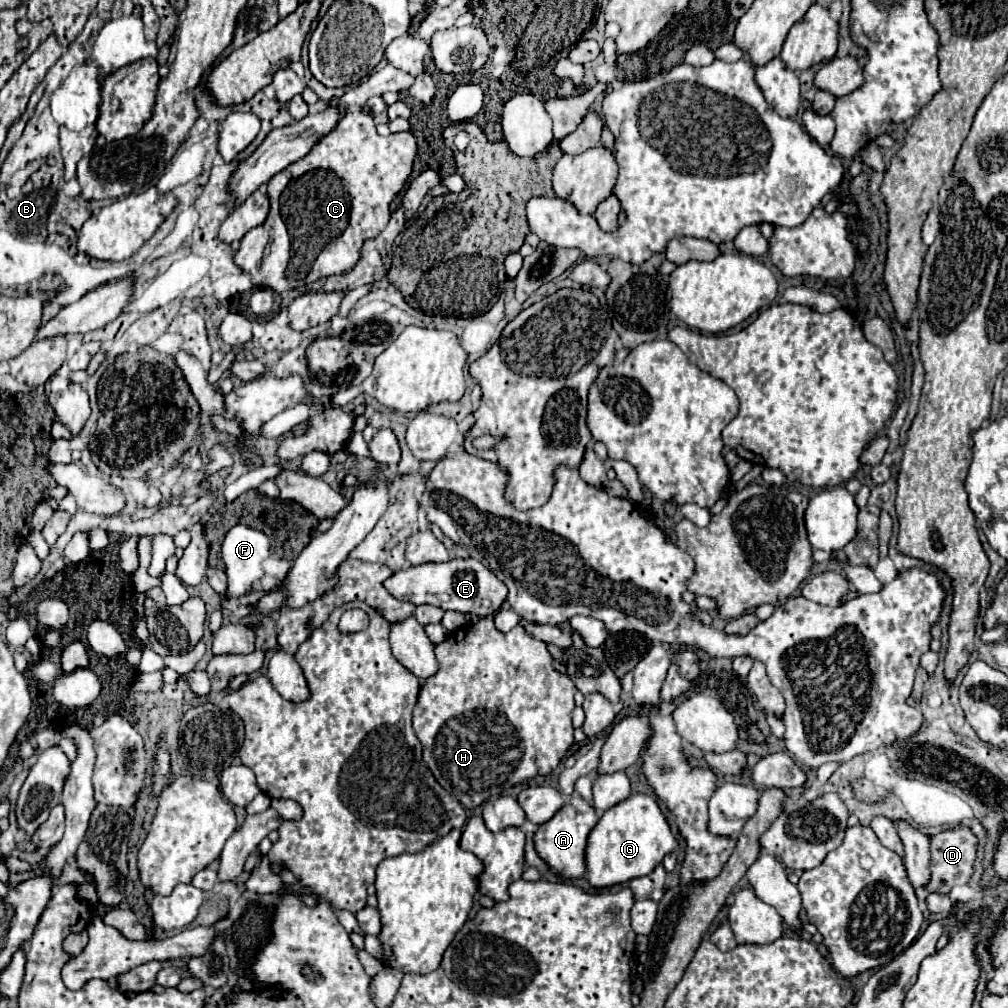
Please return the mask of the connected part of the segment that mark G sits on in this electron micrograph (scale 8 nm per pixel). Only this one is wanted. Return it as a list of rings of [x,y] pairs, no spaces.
[[[635,792],[623,802],[609,808],[587,842],[587,880],[595,888],[627,882],[649,874],[665,854],[677,848],[677,838],[671,832],[667,818],[663,816],[657,800],[651,794]]]

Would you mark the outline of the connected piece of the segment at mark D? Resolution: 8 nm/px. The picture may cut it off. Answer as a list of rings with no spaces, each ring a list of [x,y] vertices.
[[[969,828],[947,830],[931,838],[931,882],[927,892],[947,894],[955,884],[967,884],[973,874],[977,838]]]

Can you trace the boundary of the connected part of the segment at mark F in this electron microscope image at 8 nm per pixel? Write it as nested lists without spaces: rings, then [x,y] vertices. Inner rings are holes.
[[[233,526],[223,544],[221,554],[225,562],[225,572],[229,580],[229,592],[243,596],[255,580],[259,580],[265,570],[263,562],[269,556],[269,538],[249,526]]]

